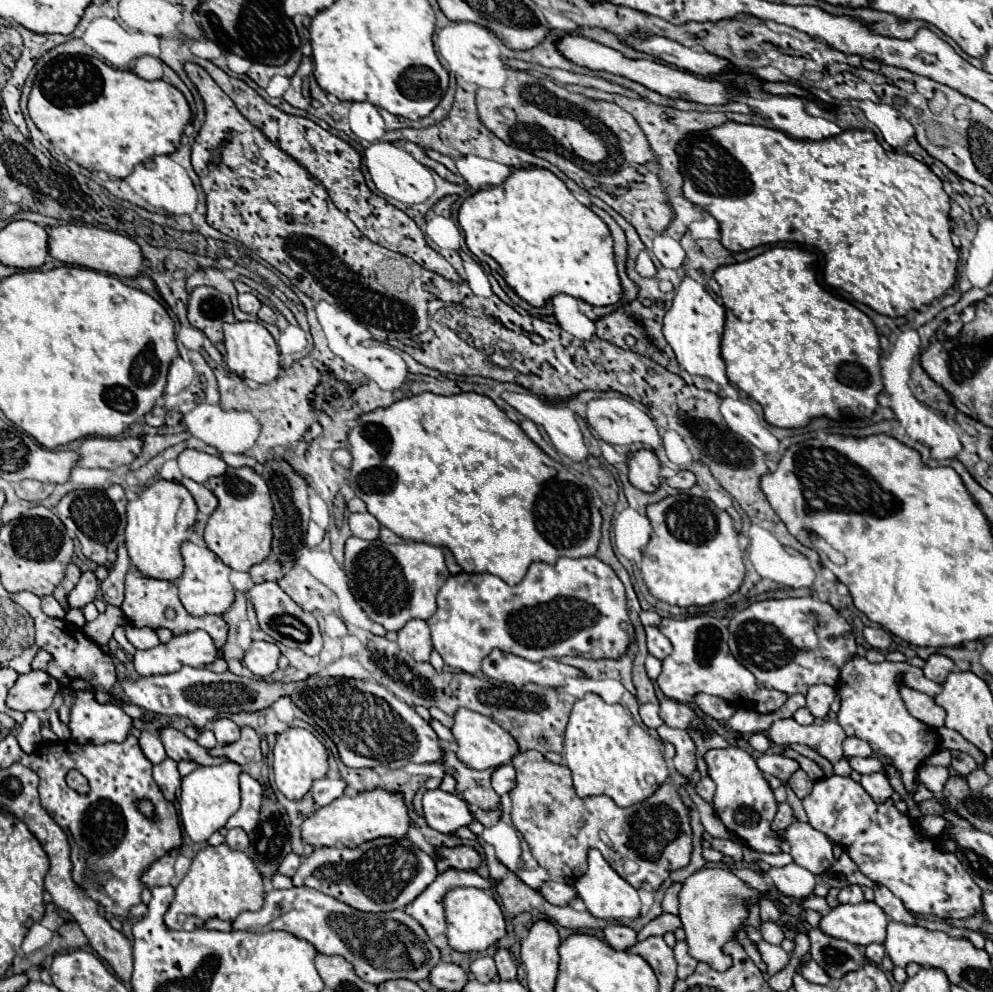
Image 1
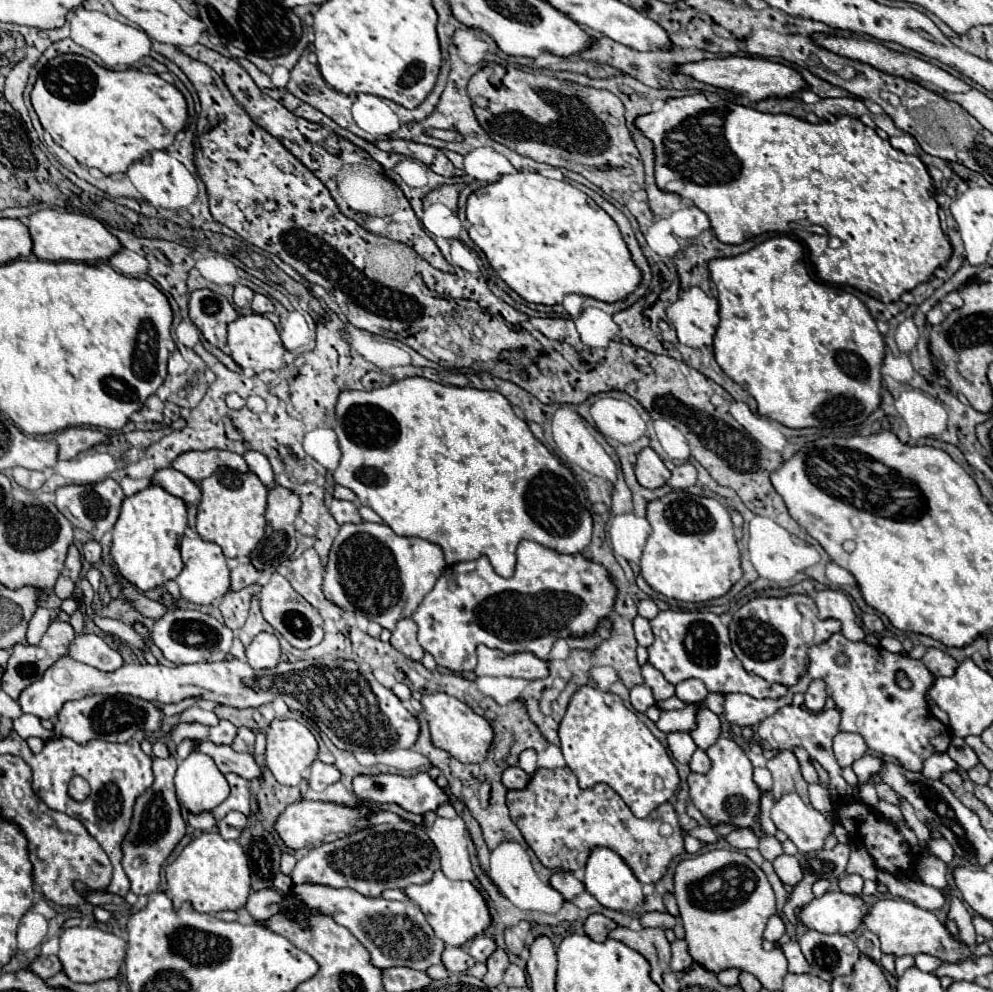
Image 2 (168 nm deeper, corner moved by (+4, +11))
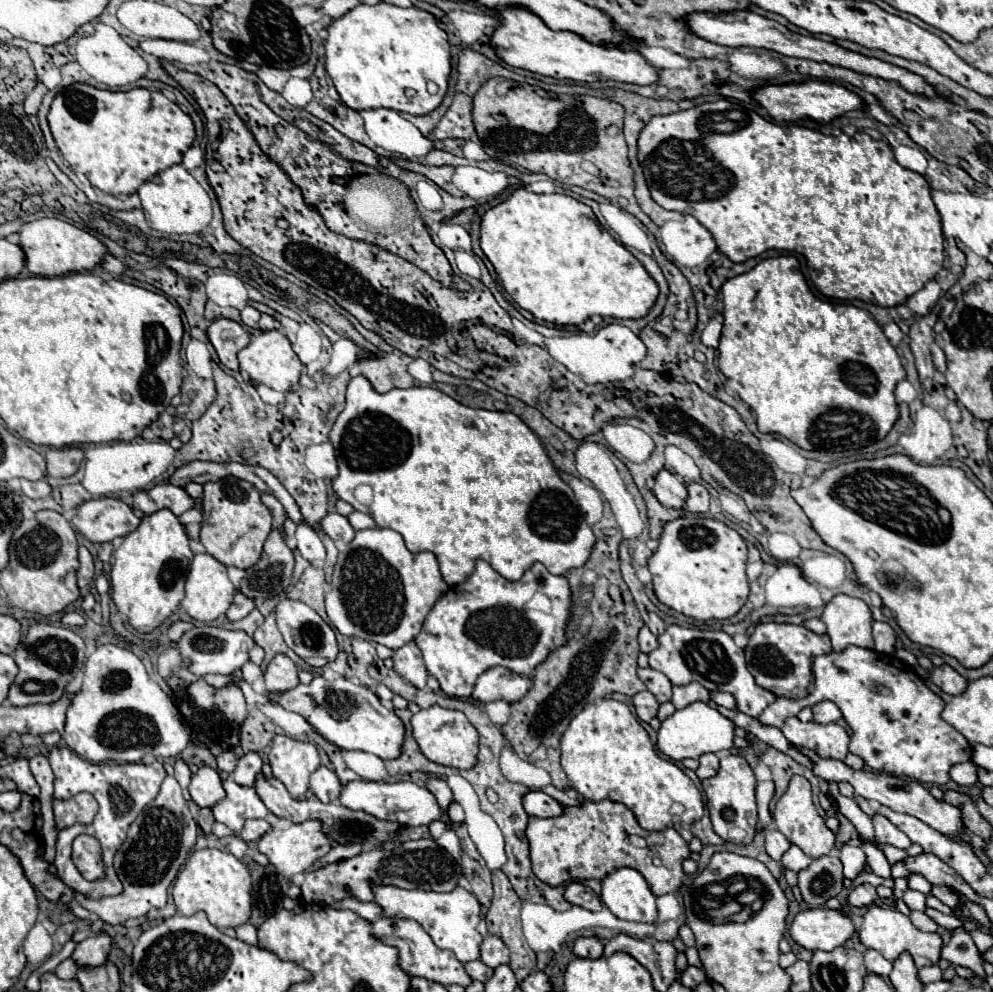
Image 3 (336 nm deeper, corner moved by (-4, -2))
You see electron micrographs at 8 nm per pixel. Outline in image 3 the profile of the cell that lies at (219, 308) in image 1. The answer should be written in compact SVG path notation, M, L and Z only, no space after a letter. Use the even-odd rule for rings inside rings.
M216 318L208 326L208 340L216 348L220 362L230 370L238 370L236 354L250 342L246 328L230 318Z

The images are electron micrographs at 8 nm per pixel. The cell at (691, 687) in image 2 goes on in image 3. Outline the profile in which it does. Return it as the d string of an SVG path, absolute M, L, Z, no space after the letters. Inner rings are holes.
M688 684L684 688L674 688L672 704L680 710L694 702L710 702L710 692L702 684Z

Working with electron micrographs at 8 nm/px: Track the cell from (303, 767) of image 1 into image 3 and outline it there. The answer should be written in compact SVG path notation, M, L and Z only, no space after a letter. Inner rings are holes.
M278 734L272 740L268 762L272 766L272 776L280 780L294 798L302 798L310 788L310 774L320 766L320 754L310 742Z

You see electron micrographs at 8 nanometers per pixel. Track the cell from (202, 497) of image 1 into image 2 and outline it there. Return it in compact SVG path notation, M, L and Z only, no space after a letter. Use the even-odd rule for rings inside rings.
M172 467L156 471L156 475L152 475L152 485L164 487L164 491L174 497L180 497L184 503L198 503L202 497L198 485L194 485L194 481L190 481L184 473Z

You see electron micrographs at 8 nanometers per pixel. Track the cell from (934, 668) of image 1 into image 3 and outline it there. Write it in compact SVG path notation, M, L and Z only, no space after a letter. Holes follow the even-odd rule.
M948 664L936 666L936 668L930 672L930 676L932 676L932 682L934 682L942 692L952 694L952 696L964 692L964 688L968 686L968 682L966 682L952 666L948 666Z

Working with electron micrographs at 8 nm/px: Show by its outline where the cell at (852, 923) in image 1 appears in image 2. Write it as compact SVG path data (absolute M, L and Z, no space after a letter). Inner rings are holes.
M828 891L822 897L814 897L812 903L804 905L798 917L806 929L846 935L860 927L866 913L868 905L858 895Z

